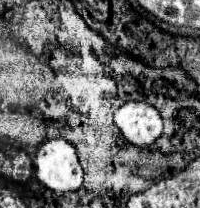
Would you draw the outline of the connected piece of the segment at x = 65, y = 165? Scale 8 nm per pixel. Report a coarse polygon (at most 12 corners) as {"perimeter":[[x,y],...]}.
{"perimeter":[[62,137],[40,143],[34,175],[52,191],[76,191],[82,167]]}

